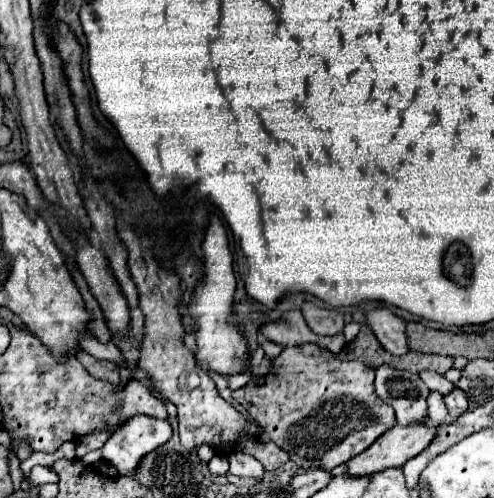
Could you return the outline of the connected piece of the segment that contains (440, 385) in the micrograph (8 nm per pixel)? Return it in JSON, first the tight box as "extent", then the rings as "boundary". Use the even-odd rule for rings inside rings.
{"extent":[420,372,454,396],"boundary":[[[420,372],[420,378],[426,382],[426,386],[428,386],[430,390],[436,390],[436,392],[442,394],[442,396],[446,396],[448,392],[454,390],[454,384],[448,382],[444,376],[436,374],[436,372]]]}

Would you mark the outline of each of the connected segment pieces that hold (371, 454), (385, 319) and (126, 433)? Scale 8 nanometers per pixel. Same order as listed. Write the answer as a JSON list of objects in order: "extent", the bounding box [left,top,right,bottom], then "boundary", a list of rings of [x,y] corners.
[{"extent":[346,426,434,476],"boundary":[[[394,426],[382,434],[368,450],[348,460],[346,474],[372,476],[380,470],[400,468],[432,442],[434,432],[434,426]]]},{"extent":[366,308,408,356],"boundary":[[[378,308],[370,310],[366,314],[366,320],[386,352],[390,352],[392,356],[404,356],[408,352],[406,322],[402,318],[394,316],[386,308]]]},{"extent":[100,416,172,478],"boundary":[[[134,416],[130,422],[122,424],[100,450],[104,460],[112,462],[120,476],[134,478],[140,458],[168,442],[170,436],[172,426],[168,420]]]}]

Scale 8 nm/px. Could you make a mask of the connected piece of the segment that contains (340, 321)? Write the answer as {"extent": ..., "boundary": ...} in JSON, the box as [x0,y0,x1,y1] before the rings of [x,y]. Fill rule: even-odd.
{"extent":[302,302,344,336],"boundary":[[[304,302],[302,314],[304,314],[304,318],[306,318],[306,322],[314,334],[334,336],[334,334],[340,334],[344,330],[344,316],[334,312],[334,310],[330,310],[330,312],[320,310],[318,306]]]}

